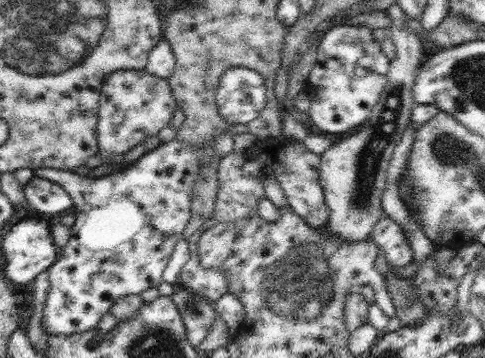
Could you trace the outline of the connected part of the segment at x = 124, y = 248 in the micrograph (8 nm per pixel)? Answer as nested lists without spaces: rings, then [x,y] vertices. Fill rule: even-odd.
[[[221,130],[220,133],[206,142],[204,146],[192,146],[192,144],[183,144],[177,137],[169,142],[162,142],[155,150],[148,152],[145,156],[142,156],[139,160],[130,163],[124,171],[115,172],[109,176],[104,175],[102,177],[89,178],[85,175],[79,175],[78,173],[73,173],[73,171],[67,170],[57,170],[56,168],[41,167],[36,171],[36,175],[41,178],[46,178],[60,184],[65,192],[71,197],[72,207],[74,208],[74,214],[76,216],[76,221],[71,226],[71,238],[67,241],[65,248],[59,250],[58,259],[47,269],[49,272],[50,280],[50,290],[47,296],[47,301],[44,303],[45,308],[43,310],[43,320],[42,325],[46,333],[51,333],[51,335],[66,335],[71,336],[73,333],[83,333],[86,331],[91,331],[96,329],[101,321],[101,318],[105,316],[107,312],[110,312],[111,306],[119,301],[119,298],[129,296],[131,294],[141,295],[147,288],[158,288],[162,281],[162,274],[169,262],[170,256],[174,251],[174,246],[177,241],[183,237],[183,233],[186,224],[191,218],[191,199],[192,192],[194,191],[194,184],[198,179],[198,174],[200,171],[200,166],[202,162],[207,157],[219,157],[220,160],[228,152],[233,150],[233,134],[225,130]]]

